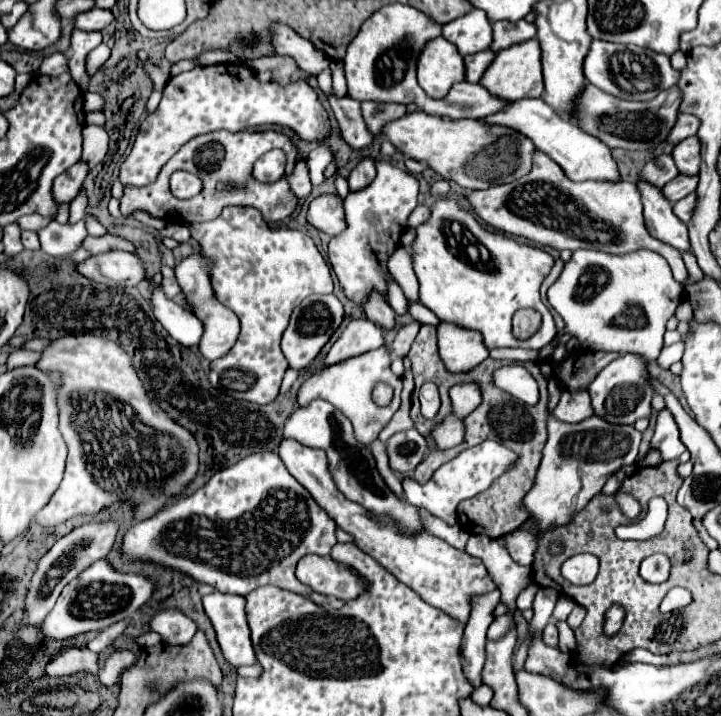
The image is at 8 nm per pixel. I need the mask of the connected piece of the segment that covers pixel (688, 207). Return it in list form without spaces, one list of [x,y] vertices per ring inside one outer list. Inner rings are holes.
[[[691,193],[691,195],[687,195],[685,199],[673,203],[673,213],[675,213],[683,223],[687,223],[687,221],[691,219],[691,213],[693,213],[693,207],[695,207],[695,199],[697,199],[697,195]]]

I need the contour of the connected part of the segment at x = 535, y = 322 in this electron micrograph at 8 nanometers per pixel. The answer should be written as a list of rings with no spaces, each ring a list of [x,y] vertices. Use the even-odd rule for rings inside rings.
[[[521,309],[515,313],[513,317],[513,333],[517,337],[529,337],[537,331],[541,319],[539,319],[539,313],[533,311],[533,309]]]

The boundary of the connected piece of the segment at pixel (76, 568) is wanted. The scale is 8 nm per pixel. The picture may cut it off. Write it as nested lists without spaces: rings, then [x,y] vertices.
[[[107,521],[107,523],[89,523],[83,527],[77,527],[69,535],[61,537],[37,563],[37,569],[29,583],[29,591],[23,601],[23,611],[25,611],[23,625],[39,627],[39,623],[45,619],[45,615],[53,609],[63,587],[69,581],[73,581],[81,571],[85,571],[93,561],[103,559],[109,553],[109,549],[113,547],[115,535],[117,535],[117,523]]]

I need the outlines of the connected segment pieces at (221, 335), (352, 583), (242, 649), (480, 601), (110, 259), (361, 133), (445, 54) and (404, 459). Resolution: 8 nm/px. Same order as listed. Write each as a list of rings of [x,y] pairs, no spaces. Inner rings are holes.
[[[191,255],[175,267],[175,277],[177,277],[177,283],[179,283],[185,299],[187,299],[187,305],[191,307],[191,313],[195,317],[199,317],[205,325],[205,333],[201,337],[199,351],[205,359],[213,361],[217,357],[223,357],[225,351],[229,351],[229,347],[237,341],[240,332],[240,321],[229,307],[221,305],[217,301],[217,297],[213,297],[213,287],[211,287],[211,281],[209,281],[209,267],[205,267],[205,263],[207,263],[205,257]]]
[[[305,555],[297,563],[297,579],[321,595],[333,595],[341,601],[357,599],[367,589],[367,581],[349,565],[333,561],[329,555]]]
[[[211,593],[203,597],[203,609],[213,623],[217,641],[221,645],[223,657],[233,667],[257,663],[255,651],[251,645],[249,625],[245,619],[245,597]]]
[[[499,591],[475,595],[469,621],[465,623],[465,635],[461,645],[463,671],[473,687],[481,685],[481,669],[485,663],[485,633],[489,625],[495,621],[495,607],[501,601]]]
[[[109,251],[91,255],[75,265],[81,275],[107,287],[135,287],[145,279],[145,269],[137,255],[127,251]]]
[[[335,95],[329,97],[329,103],[331,103],[331,109],[335,113],[335,119],[339,123],[341,135],[347,141],[347,145],[353,149],[369,147],[373,143],[373,135],[369,135],[369,131],[363,123],[361,107],[359,107],[361,103],[355,99],[349,99],[349,97],[337,99]]]
[[[443,37],[431,39],[417,61],[417,83],[433,97],[441,99],[447,95],[453,83],[465,79],[465,65],[459,51]]]
[[[417,429],[399,431],[387,441],[389,467],[395,475],[409,475],[423,461],[427,453],[425,437],[417,433]]]

